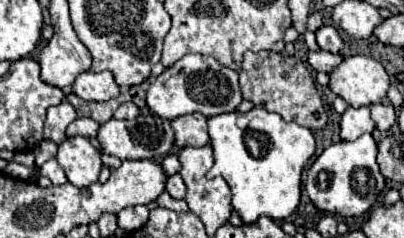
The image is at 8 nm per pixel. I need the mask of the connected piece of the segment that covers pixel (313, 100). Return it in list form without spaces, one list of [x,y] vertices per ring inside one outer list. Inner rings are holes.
[[[267,51],[247,53],[239,73],[239,85],[243,97],[253,101],[255,107],[265,107],[267,111],[275,111],[285,121],[307,125],[313,131],[321,129],[327,121],[311,69],[307,69],[307,65],[303,65],[303,61],[299,61],[297,57],[283,57],[281,53],[267,53]]]

